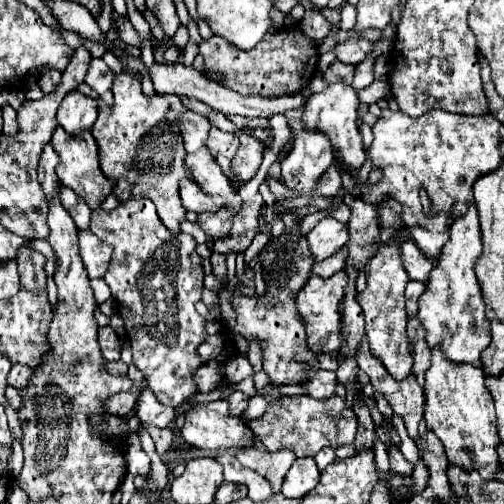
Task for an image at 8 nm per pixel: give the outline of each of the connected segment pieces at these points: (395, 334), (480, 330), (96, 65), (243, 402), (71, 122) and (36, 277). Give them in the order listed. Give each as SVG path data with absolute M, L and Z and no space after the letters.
M397 234L397 238L385 246L379 248L377 256L373 260L369 260L369 264L365 266L365 274L367 274L367 288L363 292L357 294L357 302L363 308L365 314L365 332L367 332L367 340L369 340L369 350L373 352L373 356L377 356L381 360L381 364L385 364L387 372L393 376L393 380L403 380L411 374L413 368L413 350L409 344L409 338L405 334L405 326L407 326L407 312L405 312L405 286L409 282L409 276L401 264L401 250L399 250L399 238L401 234Z
M471 206L469 212L461 218L457 218L451 226L451 236L447 244L443 246L443 252L437 260L437 266L433 268L429 276L429 284L425 284L425 292L419 298L419 322L425 328L425 340L427 346L441 348L443 356L451 360L453 364L471 364L479 366L481 352L489 346L489 320L485 320L485 302L481 300L481 288L475 276L475 260L481 256L481 232L479 232L479 216L477 208Z
M103 58L91 60L85 82L99 94L101 100L105 100L105 104L113 104L113 92L111 92L113 78L115 78L115 74L109 70L109 66L103 62Z
M235 390L235 392L231 392L231 394L229 394L227 402L231 404L231 406L229 406L229 412L233 412L233 410L239 410L239 412L233 412L233 416L241 416L241 412L247 408L247 402L249 402L249 398L247 398L243 392Z
M73 90L69 92L69 96L63 98L57 120L69 134L81 134L83 130L91 130L93 122L97 120L97 100Z
M31 246L19 250L17 256L21 286L29 292L47 292L47 274L45 274L45 256L35 252Z

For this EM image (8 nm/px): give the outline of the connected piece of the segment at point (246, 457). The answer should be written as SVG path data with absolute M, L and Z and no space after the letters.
M243 448L235 456L237 456L237 460L243 466L255 470L265 480L269 480L273 492L279 492L281 490L283 476L285 476L285 472L291 468L291 464L295 460L295 456L293 456L291 450L279 450L275 454L269 454L265 450L265 452L253 452L251 454L251 448Z

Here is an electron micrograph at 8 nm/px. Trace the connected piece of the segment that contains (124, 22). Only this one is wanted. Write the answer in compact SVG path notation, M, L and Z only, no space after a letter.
M115 16L115 26L119 30L119 40L127 46L141 46L141 38L139 34L135 34L135 28L131 26L131 22L127 18Z

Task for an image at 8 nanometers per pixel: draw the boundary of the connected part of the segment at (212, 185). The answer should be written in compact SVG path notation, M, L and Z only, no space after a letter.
M201 148L201 152L193 152L185 156L185 166L193 180L211 196L217 196L223 200L227 208L231 208L233 214L241 210L241 196L233 188L231 180L221 172L219 164L213 160L209 148Z

